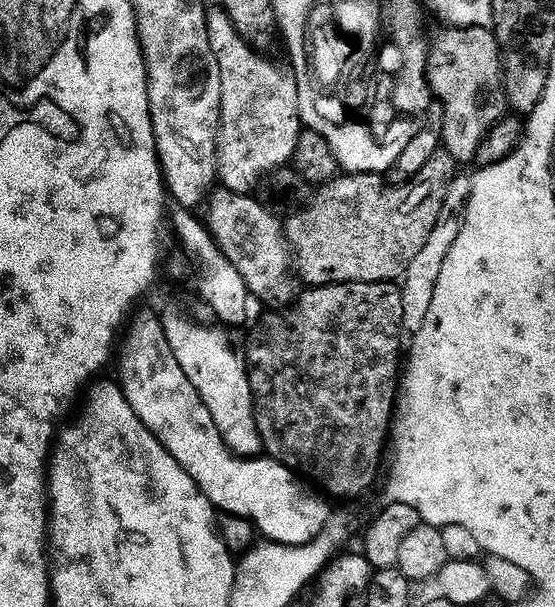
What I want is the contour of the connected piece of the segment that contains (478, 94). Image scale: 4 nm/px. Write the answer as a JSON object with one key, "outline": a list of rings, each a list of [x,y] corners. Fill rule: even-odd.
{"outline":[[[457,26],[442,28],[434,38],[434,43],[428,46],[428,61],[426,63],[426,82],[429,91],[443,105],[444,122],[441,145],[451,154],[455,163],[473,163],[477,149],[485,140],[485,136],[495,123],[501,121],[507,113],[508,105],[505,96],[505,82],[502,75],[502,50],[497,42],[493,29],[484,26]]]}

